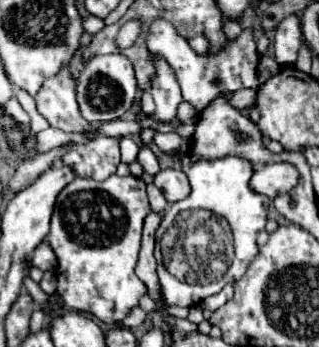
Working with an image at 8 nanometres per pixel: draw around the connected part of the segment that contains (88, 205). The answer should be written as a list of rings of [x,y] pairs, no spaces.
[[[113,173],[105,181],[95,181],[89,177],[75,175],[75,179],[67,187],[63,187],[63,191],[57,195],[55,201],[51,231],[47,235],[47,241],[59,259],[55,271],[57,293],[65,307],[75,311],[87,311],[107,325],[119,325],[129,315],[129,311],[139,305],[139,299],[147,293],[147,287],[135,275],[135,265],[141,243],[143,219],[149,211],[151,207],[145,193],[145,181],[133,175],[119,177]]]

